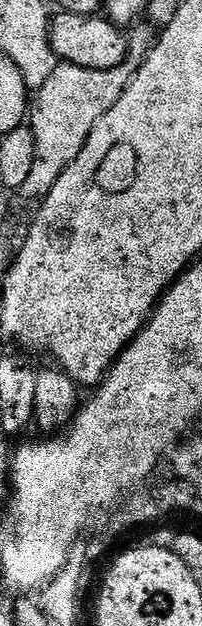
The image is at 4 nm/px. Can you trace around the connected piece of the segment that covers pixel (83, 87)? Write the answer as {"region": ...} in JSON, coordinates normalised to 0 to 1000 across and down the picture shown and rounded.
{"region":[[[738,37],[663,38],[629,53],[629,88],[614,99],[559,110],[431,112],[287,102],[203,141],[168,147],[134,200],[158,212],[158,257],[139,280],[99,296],[89,310],[134,318],[218,316],[287,289],[287,280],[381,251],[470,196],[584,161],[668,113],[772,64],[772,45]]]}

